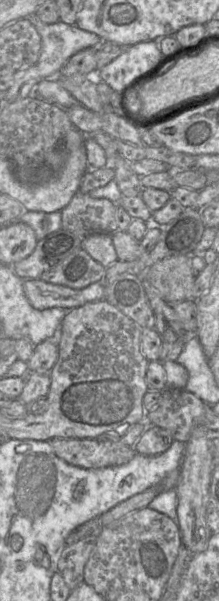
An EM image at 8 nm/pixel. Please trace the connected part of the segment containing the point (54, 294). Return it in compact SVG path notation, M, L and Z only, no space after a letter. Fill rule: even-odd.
M41 279L23 280L24 294L30 305L37 310L52 307L69 310L88 302L104 299L105 286L99 282L90 284L85 288L73 289L51 284Z

